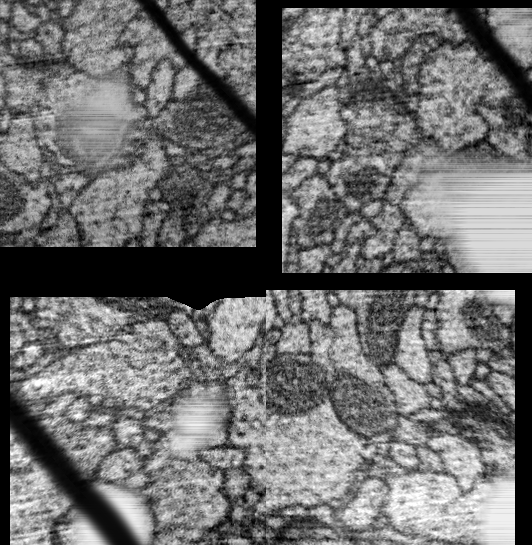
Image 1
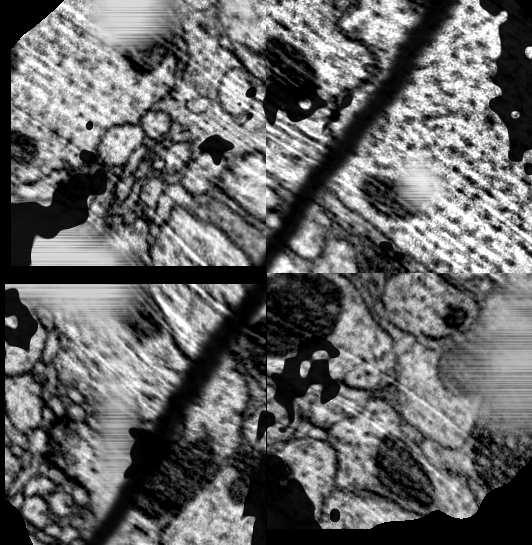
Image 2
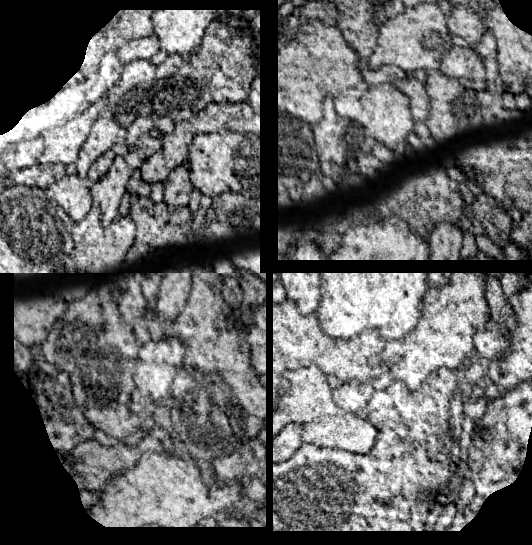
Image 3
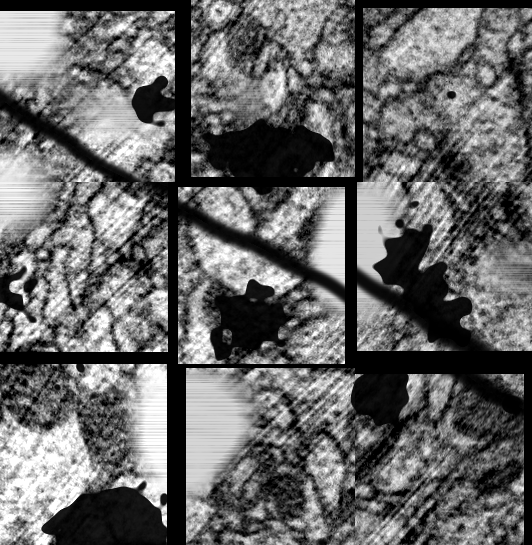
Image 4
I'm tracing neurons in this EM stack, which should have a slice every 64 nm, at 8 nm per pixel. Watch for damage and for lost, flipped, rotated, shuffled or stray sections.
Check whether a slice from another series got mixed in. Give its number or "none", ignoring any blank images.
2

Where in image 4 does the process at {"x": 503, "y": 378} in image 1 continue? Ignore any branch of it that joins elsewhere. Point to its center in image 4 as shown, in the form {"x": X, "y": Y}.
{"x": 276, "y": 413}

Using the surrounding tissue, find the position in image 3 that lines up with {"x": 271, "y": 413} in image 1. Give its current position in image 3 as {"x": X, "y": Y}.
{"x": 0, "y": 228}

